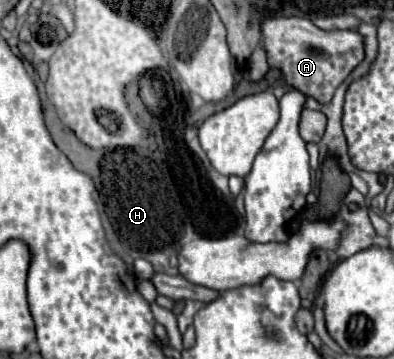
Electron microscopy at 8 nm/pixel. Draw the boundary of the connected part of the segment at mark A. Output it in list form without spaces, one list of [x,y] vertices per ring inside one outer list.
[[[265,18],[263,48],[269,64],[281,68],[289,86],[299,88],[305,96],[313,96],[327,104],[335,88],[365,58],[365,42],[357,30],[319,30],[307,18]]]

